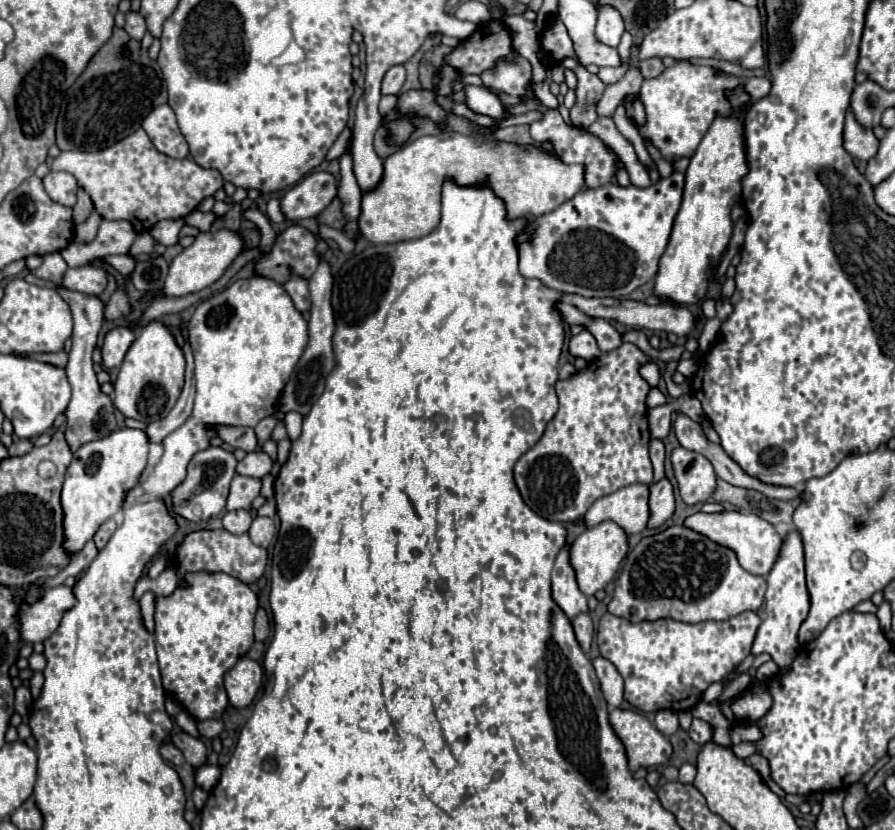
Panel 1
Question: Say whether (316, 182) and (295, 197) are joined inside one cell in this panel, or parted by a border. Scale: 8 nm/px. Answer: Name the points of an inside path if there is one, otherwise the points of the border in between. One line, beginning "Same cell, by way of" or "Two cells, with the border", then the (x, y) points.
Same cell, by way of (295, 195)

